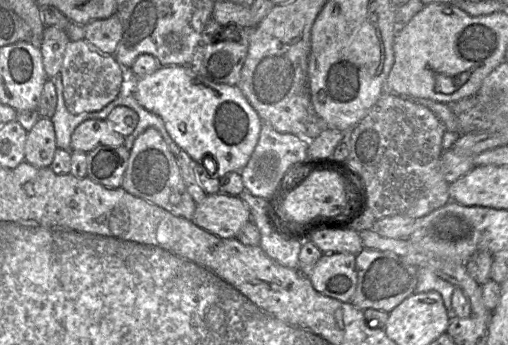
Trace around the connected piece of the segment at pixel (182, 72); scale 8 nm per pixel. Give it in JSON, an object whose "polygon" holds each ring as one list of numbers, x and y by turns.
{"polygon":[[166,65,159,68,157,71,152,74,143,76,143,77,135,77,131,72,128,72,129,81,133,82,133,95,138,101,138,103,144,107,146,110,158,115,162,118,166,130,171,136,172,140,178,145,178,147,186,152,195,162,202,164,202,159,205,156,211,156,217,162,217,170,213,171,209,167,206,168,207,175,210,178,220,179,224,175,229,172,241,172,241,170,248,163,251,154,253,153,255,146,258,142,262,121,257,114,257,112,250,105,248,100,245,98,241,90,237,85,227,85,222,83,214,83,201,74,195,74,191,70,189,70,185,65]]}

